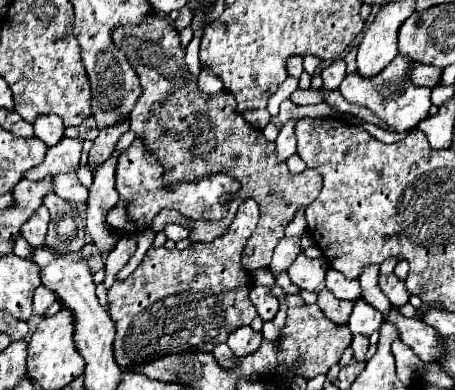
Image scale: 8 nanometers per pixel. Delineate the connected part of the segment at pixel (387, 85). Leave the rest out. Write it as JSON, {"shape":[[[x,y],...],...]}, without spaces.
{"shape":[[[400,54],[380,74],[376,74],[372,78],[360,78],[356,74],[348,74],[342,80],[338,90],[346,102],[372,110],[394,132],[406,132],[406,130],[416,128],[420,120],[428,118],[428,110],[432,106],[432,102],[430,102],[432,90],[410,84],[410,80],[408,80],[408,58],[400,58]]]}

